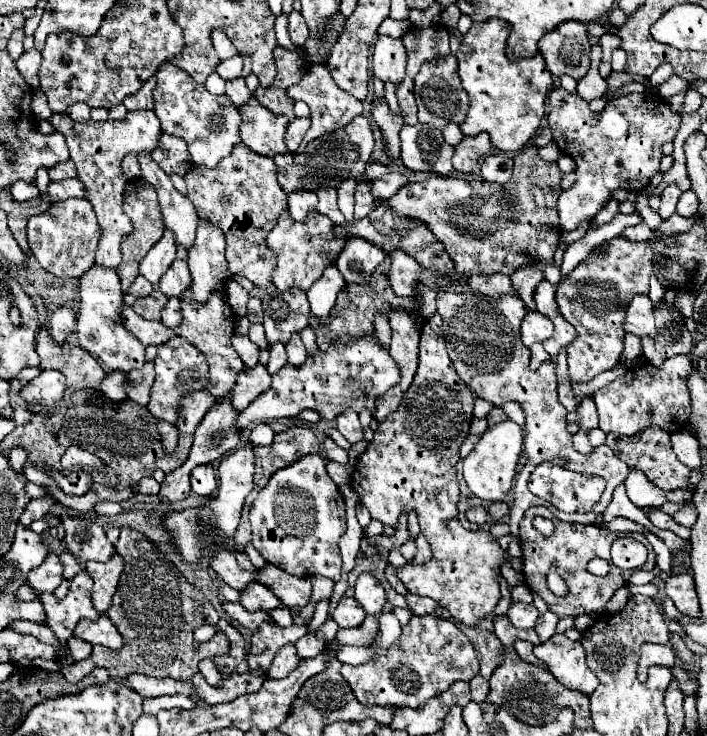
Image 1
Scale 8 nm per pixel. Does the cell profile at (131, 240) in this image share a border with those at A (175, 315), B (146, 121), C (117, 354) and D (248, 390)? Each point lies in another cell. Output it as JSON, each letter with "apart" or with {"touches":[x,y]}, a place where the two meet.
{"A":"apart","B":{"touches":[130,222]},"C":{"touches":[119,281]},"D":"apart"}

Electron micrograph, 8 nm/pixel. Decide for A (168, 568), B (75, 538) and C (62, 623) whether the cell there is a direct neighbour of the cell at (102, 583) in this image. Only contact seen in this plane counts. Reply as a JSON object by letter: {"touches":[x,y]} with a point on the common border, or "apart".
{"A":{"touches":[118,579]},"B":{"touches":[99,560]},"C":{"touches":[91,591]}}

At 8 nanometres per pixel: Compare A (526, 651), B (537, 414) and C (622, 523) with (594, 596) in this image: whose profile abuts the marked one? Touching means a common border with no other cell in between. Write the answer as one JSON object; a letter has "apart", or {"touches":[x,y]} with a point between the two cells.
{"A":"apart","B":{"touches":[538,505]},"C":{"touches":[610,529]}}

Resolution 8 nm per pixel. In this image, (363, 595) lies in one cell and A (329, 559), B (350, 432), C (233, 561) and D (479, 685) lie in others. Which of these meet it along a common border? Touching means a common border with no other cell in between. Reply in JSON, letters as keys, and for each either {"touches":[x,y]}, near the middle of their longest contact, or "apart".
{"A":"apart","B":"apart","C":"apart","D":"apart"}

